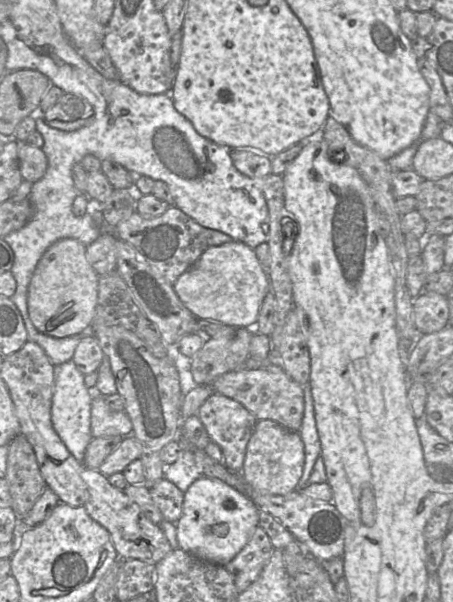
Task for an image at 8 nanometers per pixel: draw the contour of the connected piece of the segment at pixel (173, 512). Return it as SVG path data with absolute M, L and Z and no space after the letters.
M165 478L149 485L149 491L163 519L175 524L182 515L184 492Z

